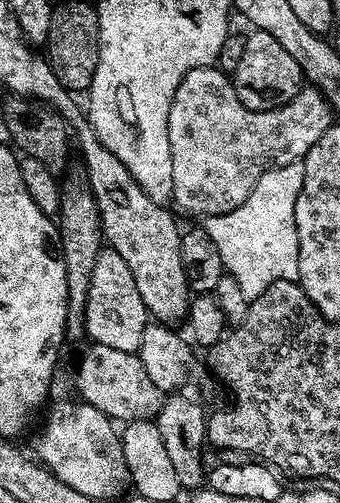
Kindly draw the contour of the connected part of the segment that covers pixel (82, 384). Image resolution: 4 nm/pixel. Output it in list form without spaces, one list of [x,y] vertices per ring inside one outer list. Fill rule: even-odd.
[[[94,342],[88,346],[77,363],[77,391],[81,394],[78,396],[114,421],[156,420],[167,395],[151,381],[151,377],[147,377],[140,357],[131,351],[111,349]]]

